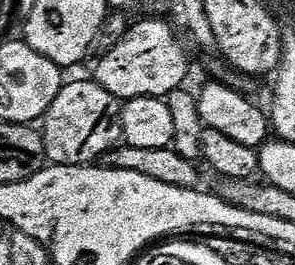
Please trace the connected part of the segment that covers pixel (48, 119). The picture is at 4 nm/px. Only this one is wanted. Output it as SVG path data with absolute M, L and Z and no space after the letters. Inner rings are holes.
M95 80L69 81L58 92L42 119L44 152L49 163L57 166L87 166L103 159L121 141L121 99L114 97Z

